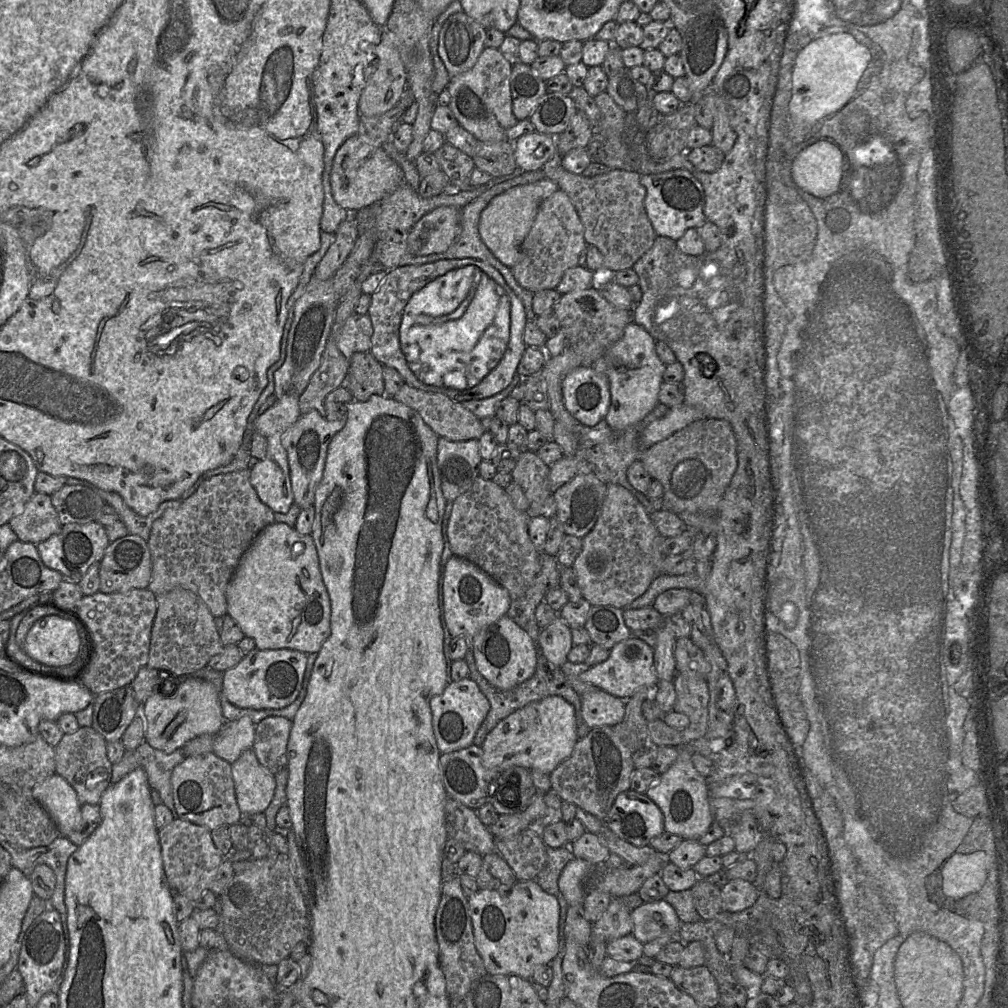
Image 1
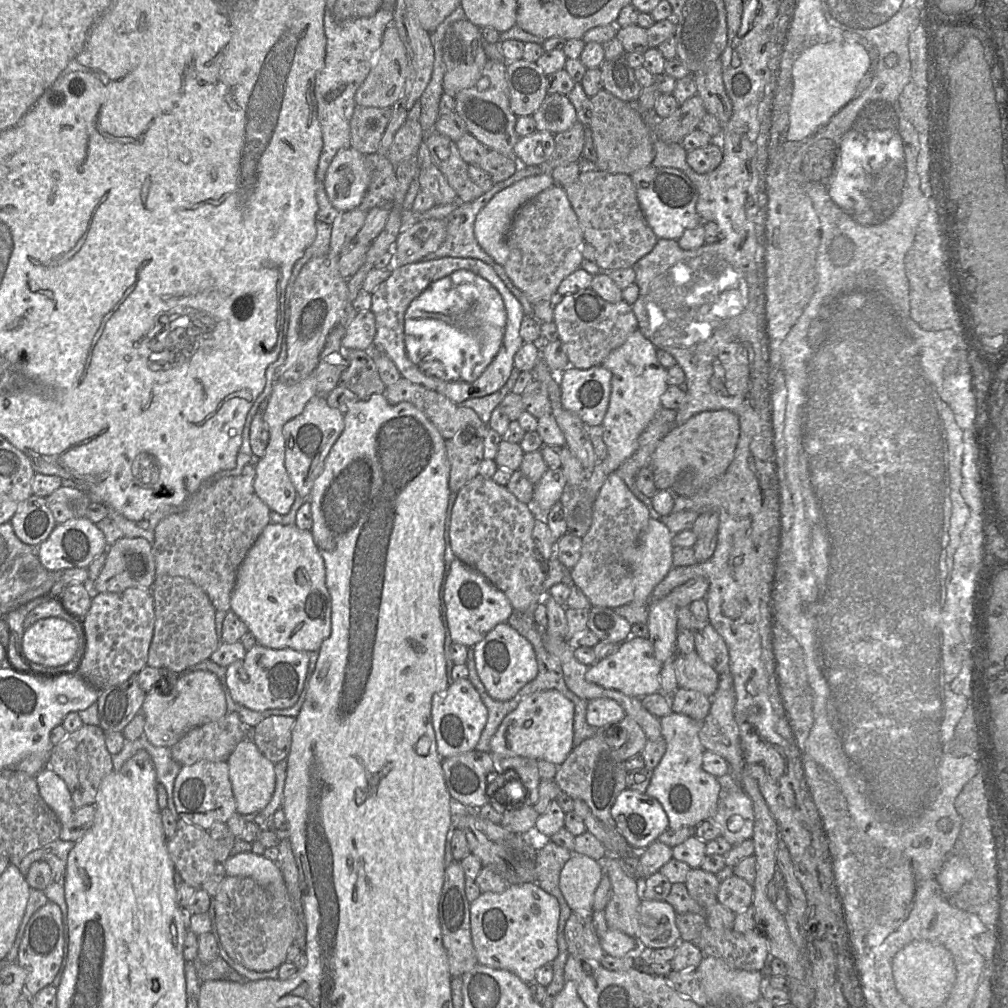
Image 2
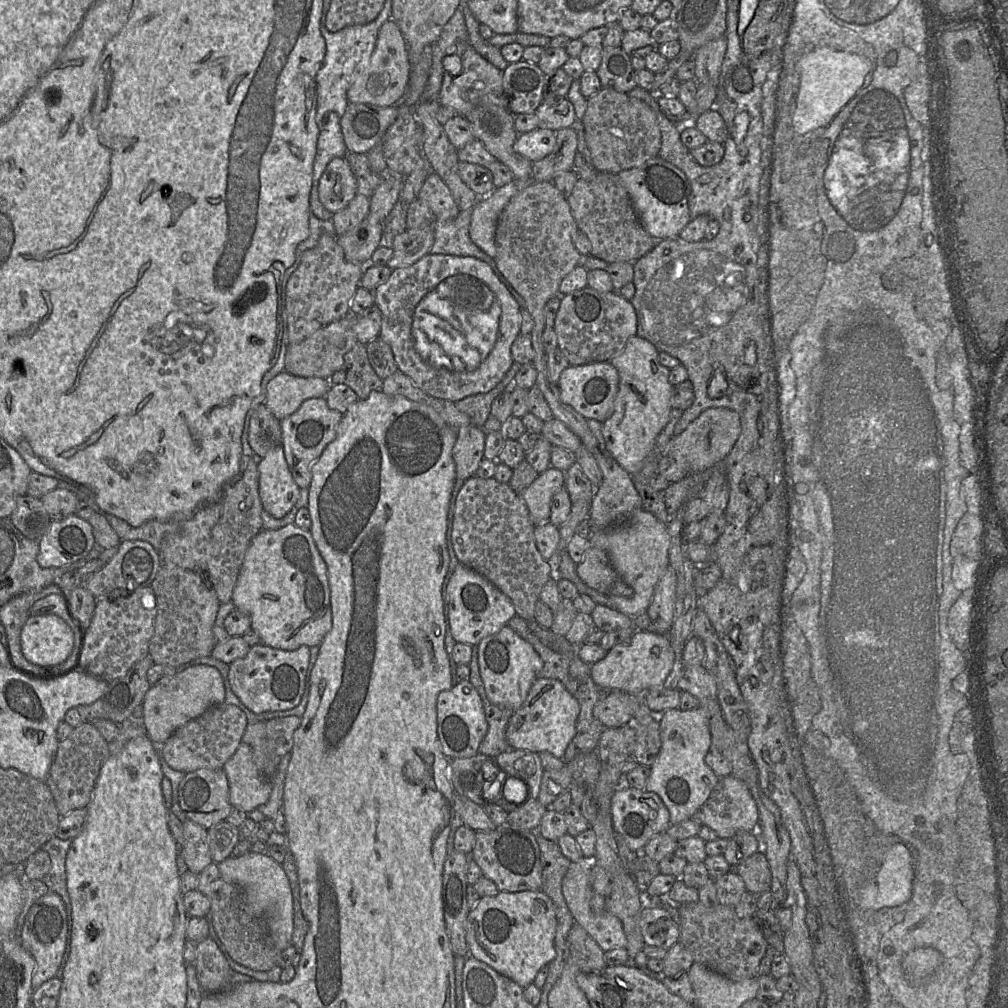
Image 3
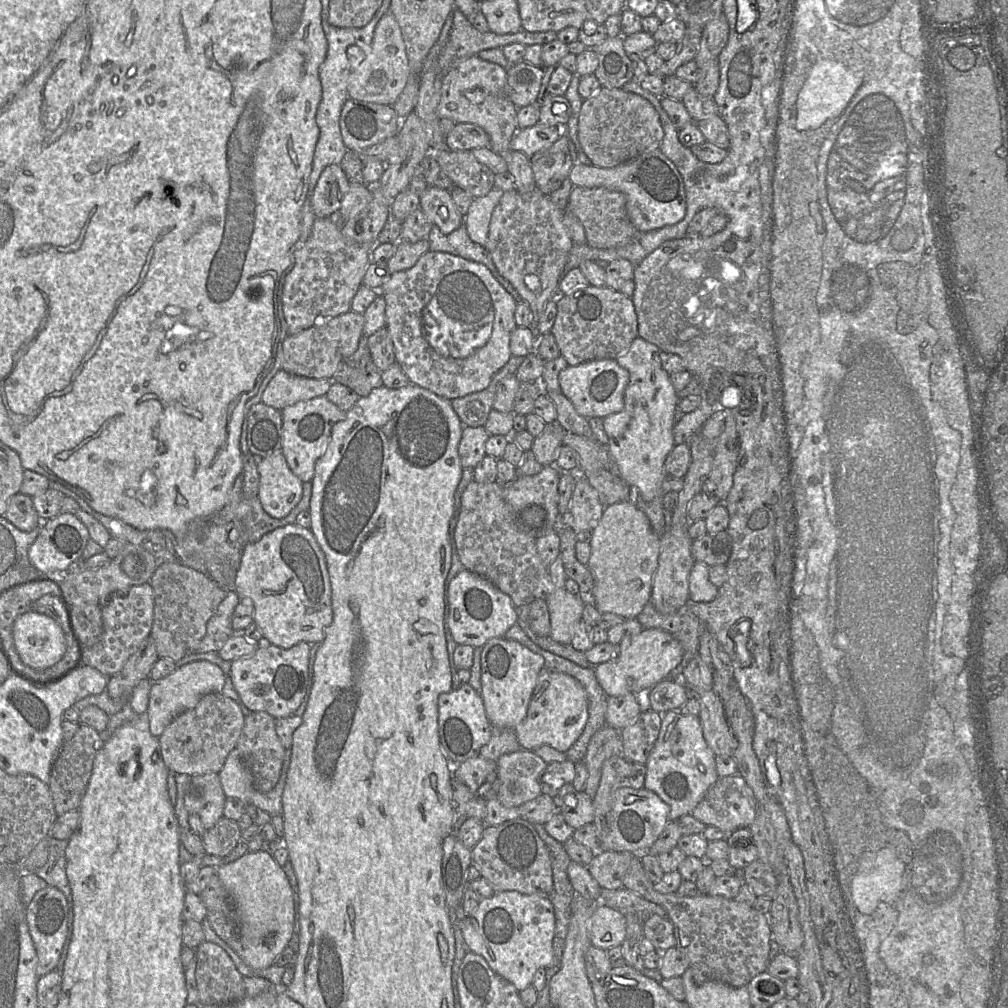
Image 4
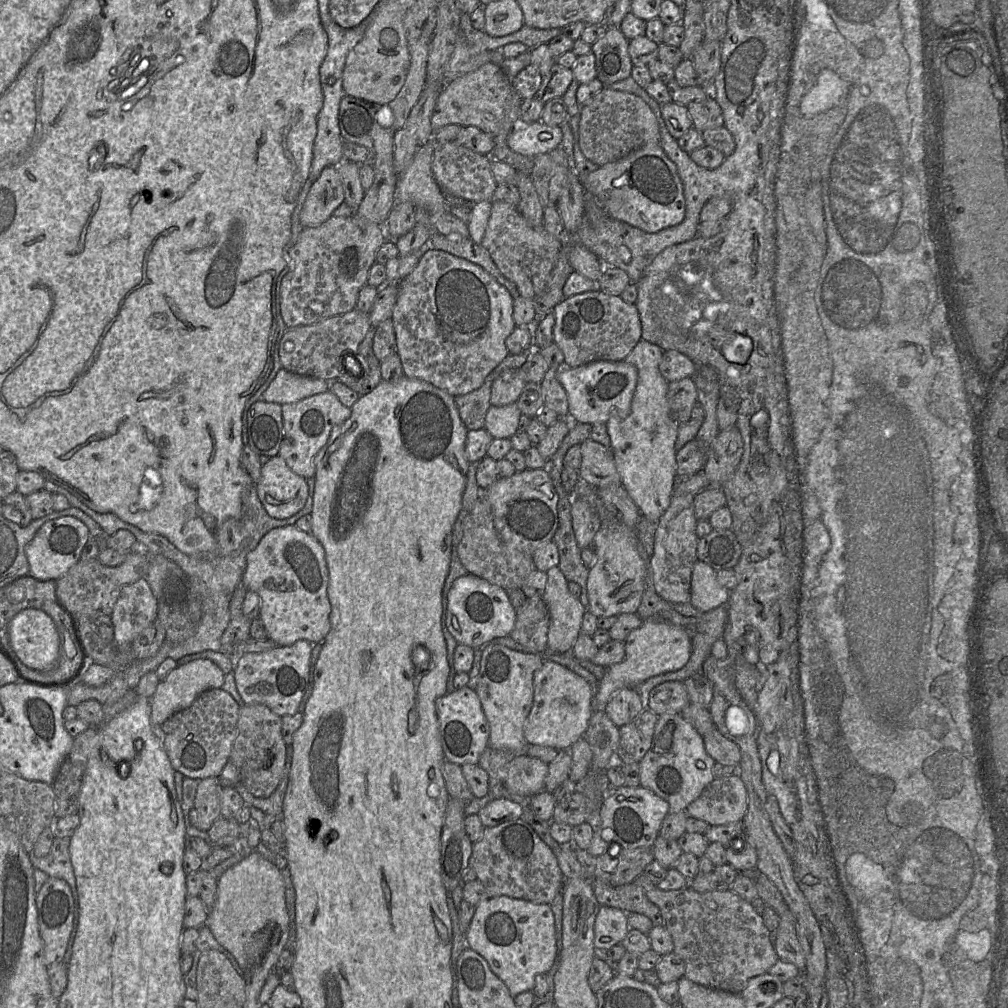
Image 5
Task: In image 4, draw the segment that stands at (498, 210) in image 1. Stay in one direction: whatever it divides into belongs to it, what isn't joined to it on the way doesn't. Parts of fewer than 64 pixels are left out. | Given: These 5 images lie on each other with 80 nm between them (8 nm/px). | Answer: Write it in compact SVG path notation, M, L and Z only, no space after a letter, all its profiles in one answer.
M493 188L486 196L473 200L465 217L467 233L472 242L486 247L493 211L504 193Z

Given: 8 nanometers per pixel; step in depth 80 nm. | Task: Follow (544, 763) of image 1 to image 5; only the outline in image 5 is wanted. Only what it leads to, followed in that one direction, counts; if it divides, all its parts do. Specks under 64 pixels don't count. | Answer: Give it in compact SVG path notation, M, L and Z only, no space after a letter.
M544 660L533 675L533 702L524 727L528 745L550 746L558 751L569 750L584 736L592 716L593 690L589 683L570 669Z

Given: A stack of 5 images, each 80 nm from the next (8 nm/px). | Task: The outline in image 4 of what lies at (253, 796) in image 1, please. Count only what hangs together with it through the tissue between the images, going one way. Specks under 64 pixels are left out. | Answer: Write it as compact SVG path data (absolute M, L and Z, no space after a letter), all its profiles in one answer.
M236 747L228 755L218 774L226 798L237 798L245 805L250 804L251 793L256 789L252 775Z

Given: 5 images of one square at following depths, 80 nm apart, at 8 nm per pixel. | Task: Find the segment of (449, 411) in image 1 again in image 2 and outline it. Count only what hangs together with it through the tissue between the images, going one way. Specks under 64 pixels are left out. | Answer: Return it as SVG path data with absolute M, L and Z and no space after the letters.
M401 377L395 384L386 387L383 395L390 404L398 404L400 402L409 402L413 404L428 417L445 440L452 439L459 432L465 432L467 428L475 433L475 436L480 438L485 438L488 432L488 424L481 421L474 410L462 407L449 400L443 394L419 384L412 383L404 377Z

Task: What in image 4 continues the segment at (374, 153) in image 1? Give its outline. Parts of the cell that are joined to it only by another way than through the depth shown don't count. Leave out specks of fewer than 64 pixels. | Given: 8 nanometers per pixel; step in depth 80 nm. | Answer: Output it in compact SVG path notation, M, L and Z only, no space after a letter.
M340 165L327 166L316 183L311 199L315 217L325 219L338 212L349 185L350 180Z

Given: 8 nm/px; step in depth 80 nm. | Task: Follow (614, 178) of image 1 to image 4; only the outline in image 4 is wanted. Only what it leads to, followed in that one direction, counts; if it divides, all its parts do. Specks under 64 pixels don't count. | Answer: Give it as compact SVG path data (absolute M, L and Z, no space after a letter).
M574 187L568 202L569 210L584 227L587 244L597 249L610 249L631 242L638 231L630 221L624 194L607 188Z

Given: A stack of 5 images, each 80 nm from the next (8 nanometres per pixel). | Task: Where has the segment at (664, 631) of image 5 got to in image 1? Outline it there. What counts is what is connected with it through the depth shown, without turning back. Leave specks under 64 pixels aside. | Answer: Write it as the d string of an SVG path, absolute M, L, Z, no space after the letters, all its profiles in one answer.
M631 635L612 647L609 657L604 662L581 672L579 679L624 700L643 688L654 689L658 678L655 673L653 648Z

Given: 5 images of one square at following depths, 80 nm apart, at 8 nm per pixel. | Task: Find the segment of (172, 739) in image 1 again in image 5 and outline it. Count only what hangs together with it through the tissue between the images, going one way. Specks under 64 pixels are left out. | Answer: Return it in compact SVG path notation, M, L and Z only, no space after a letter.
M207 659L193 660L170 671L166 678L159 681L153 696L149 699L151 706L151 720L162 726L173 714L192 705L195 699L204 691L212 688L221 688L225 677L222 670Z

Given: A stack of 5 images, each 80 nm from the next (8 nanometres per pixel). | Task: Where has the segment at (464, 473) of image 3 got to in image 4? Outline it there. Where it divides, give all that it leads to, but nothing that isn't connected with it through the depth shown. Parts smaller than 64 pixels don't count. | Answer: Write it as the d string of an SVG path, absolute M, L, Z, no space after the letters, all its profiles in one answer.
M463 427L458 455L463 469L474 469L485 457L485 445L490 434L484 427Z

